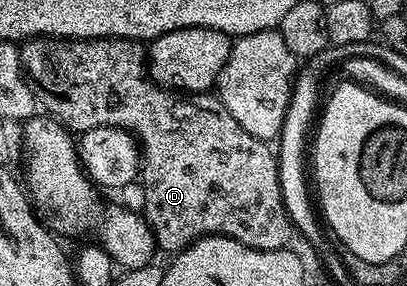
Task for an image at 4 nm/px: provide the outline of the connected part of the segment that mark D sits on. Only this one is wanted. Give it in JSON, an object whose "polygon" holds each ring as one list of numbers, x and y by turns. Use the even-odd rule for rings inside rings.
{"polygon":[[28,38,26,42,19,46,19,59,23,65,23,72,26,75,27,81,31,85,31,90,35,94,35,99,38,105,46,111,50,117,54,118,56,122,66,126,68,130,72,132,82,132,88,130,89,128,105,128,106,126,116,126,122,130,128,130,130,134,134,134,136,142,139,143,139,149,141,151,141,183,143,182,143,207,141,207,141,213,147,220,147,227,153,232,155,237,155,245,160,251,168,250,168,255,174,256,179,253,180,250,185,250,187,247,192,246,198,238,206,238,213,234,220,234,222,238,232,238,237,240,241,244,245,244,249,248,254,250,282,250,288,245,287,242,293,235,293,223,289,212,287,211,287,205,283,199,283,189,281,188,281,180,279,179,279,160,276,151,272,149,268,143,262,142,260,138,254,138,249,136,249,132,245,132,245,128,241,128,241,124,237,124,237,120,233,120,233,115,229,113,229,108,225,108,225,104,221,104,221,100,214,93,211,92,195,92,190,96,179,96,183,98,176,97,172,91,168,90,166,86,158,86,157,83,152,80,149,73,149,67,147,65,147,50,145,49,144,43,142,41,133,38]]}

